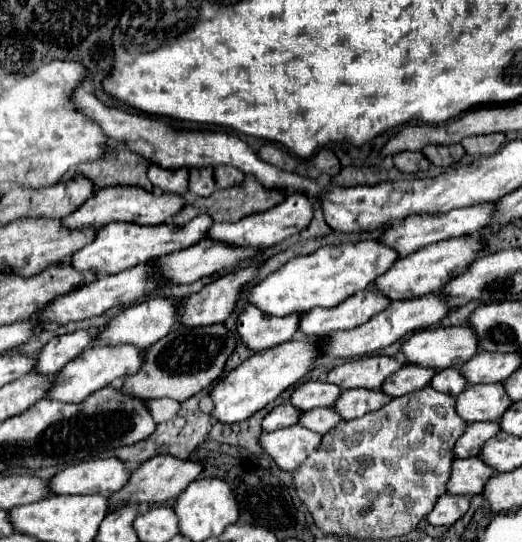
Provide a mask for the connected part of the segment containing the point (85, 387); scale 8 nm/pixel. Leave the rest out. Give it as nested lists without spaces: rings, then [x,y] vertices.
[[[130,343],[116,345],[116,347],[90,347],[82,355],[78,355],[74,361],[70,361],[56,375],[56,383],[50,391],[50,399],[58,399],[58,401],[66,401],[66,403],[80,403],[82,399],[86,399],[94,391],[98,391],[106,385],[112,385],[116,381],[122,381],[128,375],[136,373],[146,359],[146,351],[148,349],[132,347]]]

